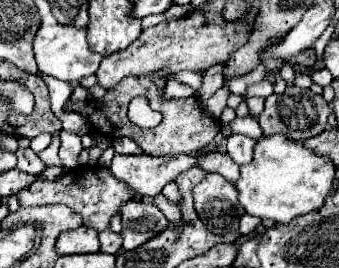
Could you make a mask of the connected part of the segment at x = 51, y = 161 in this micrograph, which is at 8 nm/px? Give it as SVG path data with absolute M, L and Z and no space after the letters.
M53 136L53 142L43 152L39 152L39 156L45 162L45 166L59 166L59 168L63 168L63 162L61 162L57 152L59 152L59 138Z

